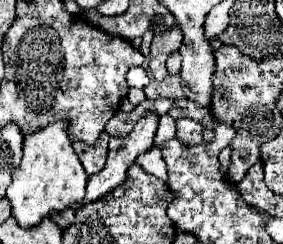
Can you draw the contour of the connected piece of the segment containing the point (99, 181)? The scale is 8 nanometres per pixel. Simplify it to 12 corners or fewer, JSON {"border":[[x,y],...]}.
{"border":[[146,112],[128,136],[110,138],[108,162],[90,176],[86,202],[126,182],[128,168],[152,146],[158,120]]}

